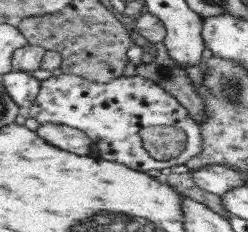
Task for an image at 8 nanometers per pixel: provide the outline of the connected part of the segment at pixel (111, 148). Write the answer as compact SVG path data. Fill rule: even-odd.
M62 72L58 76L51 76L42 81L42 88L33 106L25 112L27 117L31 117L39 124L54 123L66 124L78 130L83 130L94 142L95 151L98 156L112 162L121 162L126 166L133 167L134 170L162 170L162 168L172 168L178 164L186 164L194 156L198 156L204 150L204 137L202 137L201 124L194 120L190 112L181 104L181 101L171 95L165 87L161 87L153 80L144 78L138 74L133 76L122 76L108 83L92 82L90 79ZM150 124L170 124L178 126L188 132L188 152L184 152L178 160L180 162L158 162L154 160L143 144L143 128Z

